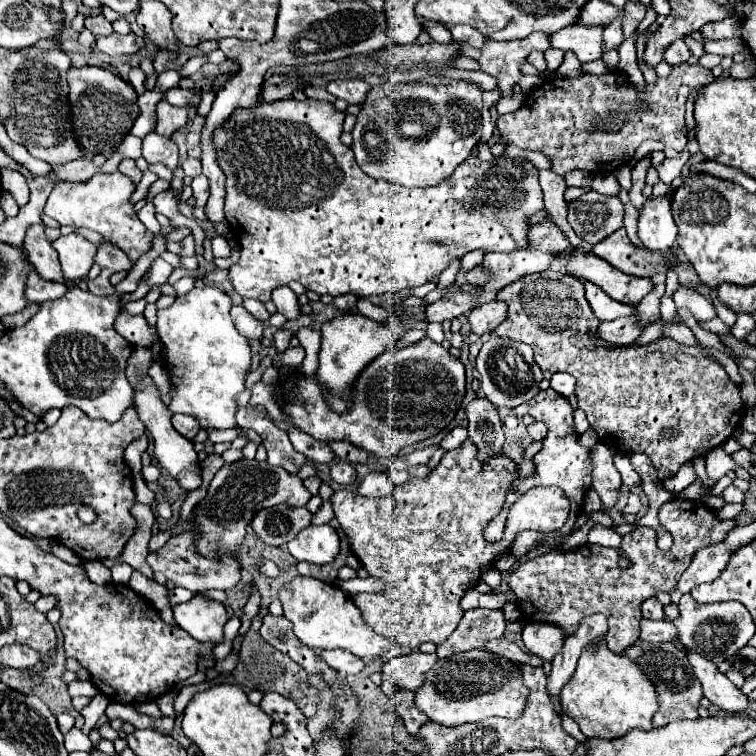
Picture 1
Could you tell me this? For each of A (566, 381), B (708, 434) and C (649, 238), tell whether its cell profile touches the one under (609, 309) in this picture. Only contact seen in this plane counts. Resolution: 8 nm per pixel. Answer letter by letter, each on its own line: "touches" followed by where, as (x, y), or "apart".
A: apart
B: touches (588, 303)
C: apart

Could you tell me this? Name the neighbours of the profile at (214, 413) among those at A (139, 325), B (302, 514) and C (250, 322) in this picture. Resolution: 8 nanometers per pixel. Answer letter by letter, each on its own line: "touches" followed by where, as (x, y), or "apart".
A: touches (157, 333)
B: apart
C: touches (235, 325)

